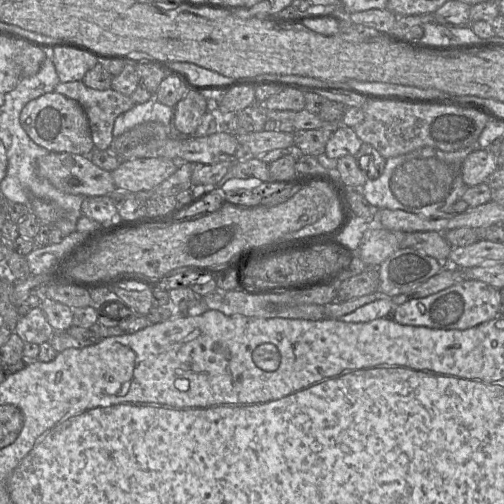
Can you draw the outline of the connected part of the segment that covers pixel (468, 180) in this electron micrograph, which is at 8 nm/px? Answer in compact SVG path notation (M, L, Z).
M476 149L463 162L462 178L467 186L475 186L484 183L498 168L498 156L486 149Z

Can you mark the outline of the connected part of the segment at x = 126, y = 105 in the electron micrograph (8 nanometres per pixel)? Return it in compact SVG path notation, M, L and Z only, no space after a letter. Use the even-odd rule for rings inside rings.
M82 81L59 83L55 92L75 100L84 109L90 126L94 148L109 150L114 139L112 131L115 119L134 107L130 96L112 88L95 90Z

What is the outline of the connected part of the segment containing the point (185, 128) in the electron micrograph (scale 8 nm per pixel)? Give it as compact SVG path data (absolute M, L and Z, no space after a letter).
M187 90L173 110L176 130L184 136L194 136L202 117L210 110L210 105L202 92Z

